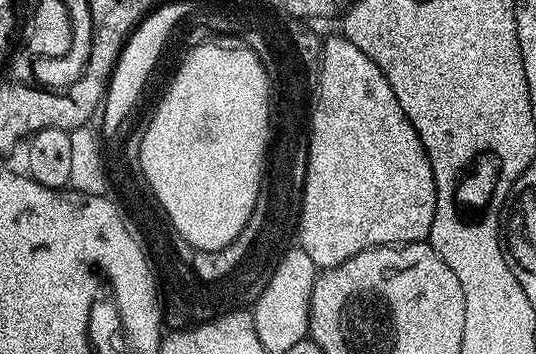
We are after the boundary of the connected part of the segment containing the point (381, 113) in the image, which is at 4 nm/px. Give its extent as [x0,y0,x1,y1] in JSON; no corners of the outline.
[298,35,436,270]

